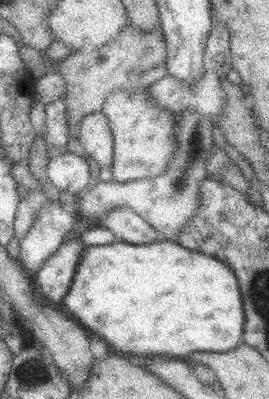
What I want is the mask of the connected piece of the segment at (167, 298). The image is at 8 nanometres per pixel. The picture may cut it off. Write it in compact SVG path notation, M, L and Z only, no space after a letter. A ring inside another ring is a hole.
M75 236L69 238L66 244L49 259L36 276L36 284L39 293L54 304L63 304L63 307L75 318L78 319L91 333L97 333L104 338L110 348L115 348L117 354L134 354L135 356L164 356L165 358L189 359L189 356L198 352L224 353L241 346L246 342L246 306L243 300L239 277L236 272L222 260L211 255L195 252L182 246L180 243L160 240L151 244L130 244L119 241L107 246L83 245Z

